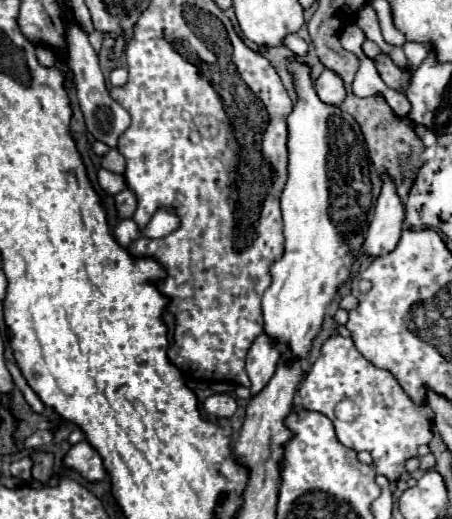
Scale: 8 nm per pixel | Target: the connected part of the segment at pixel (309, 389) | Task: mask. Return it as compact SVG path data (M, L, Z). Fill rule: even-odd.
M334 335L324 341L320 357L298 391L302 407L326 415L334 423L342 445L354 451L368 451L374 459L376 475L384 475L390 483L400 481L406 461L418 457L418 449L432 441L434 415L430 407L416 407L398 379L388 369L378 369L364 359L350 337ZM340 407L344 409L340 411Z

